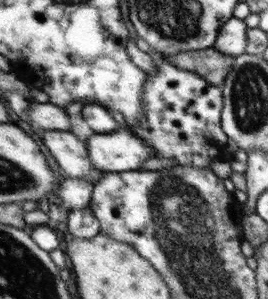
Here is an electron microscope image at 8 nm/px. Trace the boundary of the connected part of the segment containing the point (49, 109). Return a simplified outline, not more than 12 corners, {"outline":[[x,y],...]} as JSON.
{"outline":[[29,101],[33,126],[73,130],[65,109],[51,102]]}

